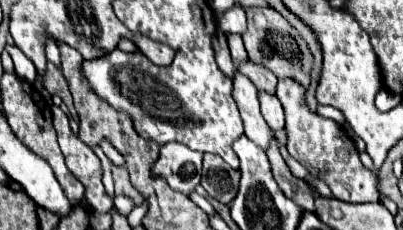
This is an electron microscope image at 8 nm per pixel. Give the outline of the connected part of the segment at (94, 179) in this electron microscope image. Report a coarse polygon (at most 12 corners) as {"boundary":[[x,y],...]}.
{"boundary":[[51,106],[68,170],[84,184],[94,212],[112,200],[102,184],[98,156],[74,132],[58,106]]}

